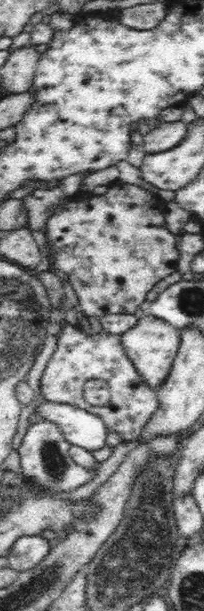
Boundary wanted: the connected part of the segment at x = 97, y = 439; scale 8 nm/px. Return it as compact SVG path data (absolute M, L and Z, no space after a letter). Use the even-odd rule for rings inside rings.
M53 401L39 402L36 410L37 418L57 425L69 444L89 451L105 446L109 430L99 416L69 404Z

